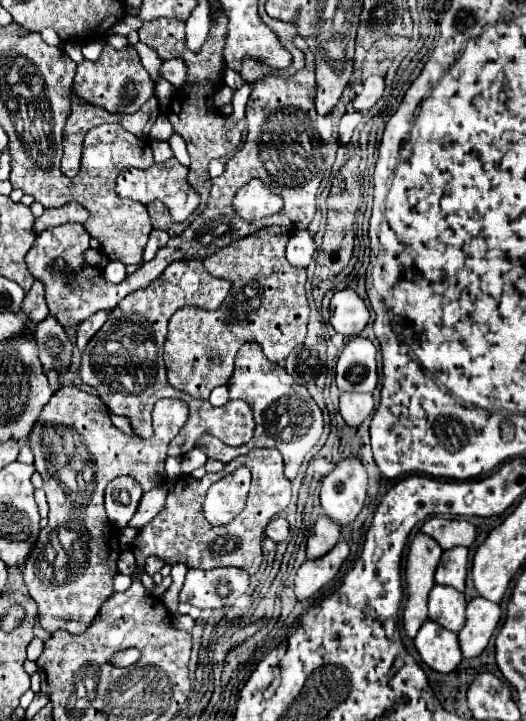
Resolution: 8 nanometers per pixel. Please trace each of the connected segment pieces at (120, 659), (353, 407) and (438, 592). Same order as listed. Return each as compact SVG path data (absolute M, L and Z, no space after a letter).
M128 648L128 650L116 652L116 656L112 658L112 664L116 664L116 666L128 666L128 664L134 664L138 658L140 658L140 652L136 648Z
M346 392L340 396L340 414L344 422L352 428L360 426L374 410L374 402L370 394L354 394Z
M436 584L428 596L428 618L438 622L440 626L460 632L464 628L464 612L466 612L466 598L462 592L454 588Z

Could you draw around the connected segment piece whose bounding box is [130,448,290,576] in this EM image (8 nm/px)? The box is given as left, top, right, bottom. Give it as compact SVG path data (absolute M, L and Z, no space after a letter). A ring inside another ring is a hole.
M252 450L252 452L248 452L248 454L244 454L244 456L238 456L238 458L234 458L230 464L228 464L228 468L226 470L222 470L222 472L216 472L216 474L210 474L210 476L206 476L206 478L194 478L194 476L180 476L178 480L176 480L176 484L174 484L174 490L168 494L168 498L166 498L166 504L164 504L164 508L158 512L158 516L154 518L154 520L150 520L140 532L138 532L138 536L134 538L134 542L132 542L132 552L134 552L134 558L136 558L136 564L140 566L140 570L142 570L142 566L144 566L144 562L150 558L150 556L160 556L162 560L164 560L168 564L174 564L178 562L182 562L188 566L188 568L200 568L200 570L212 570L212 568L220 568L220 566L236 566L236 568L244 568L250 576L252 574L256 574L256 570L260 568L260 562L262 562L262 552L260 552L260 542L262 542L262 532L264 532L264 528L266 528L266 524L278 514L278 512L282 512L286 506L290 504L290 482L288 482L288 478L284 476L284 472L282 472L282 456L280 456L280 452L276 452L276 450ZM242 466L246 466L250 472L252 472L252 488L250 488L250 494L248 494L248 502L246 502L246 508L230 522L230 524L226 524L226 526L212 526L212 524L208 524L208 520L204 518L204 514L202 514L202 502L204 502L204 496L206 496L206 492L208 492L208 484L212 484L212 482L216 482L216 480L220 480L224 474L228 474L228 472L232 472L232 470L236 470L236 468L242 468Z

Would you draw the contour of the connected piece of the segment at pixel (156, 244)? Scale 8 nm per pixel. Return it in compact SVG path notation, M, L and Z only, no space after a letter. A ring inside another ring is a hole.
M152 230L150 232L150 238L148 238L148 244L146 244L146 248L144 248L144 254L142 254L142 258L144 260L152 260L154 256L156 256L156 252L168 242L168 232L164 232L164 230Z

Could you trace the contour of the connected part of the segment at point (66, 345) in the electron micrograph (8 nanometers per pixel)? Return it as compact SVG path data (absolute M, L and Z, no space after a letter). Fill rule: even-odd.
M48 316L46 320L36 324L36 342L40 348L40 362L44 366L44 372L68 372L72 342L54 316Z

